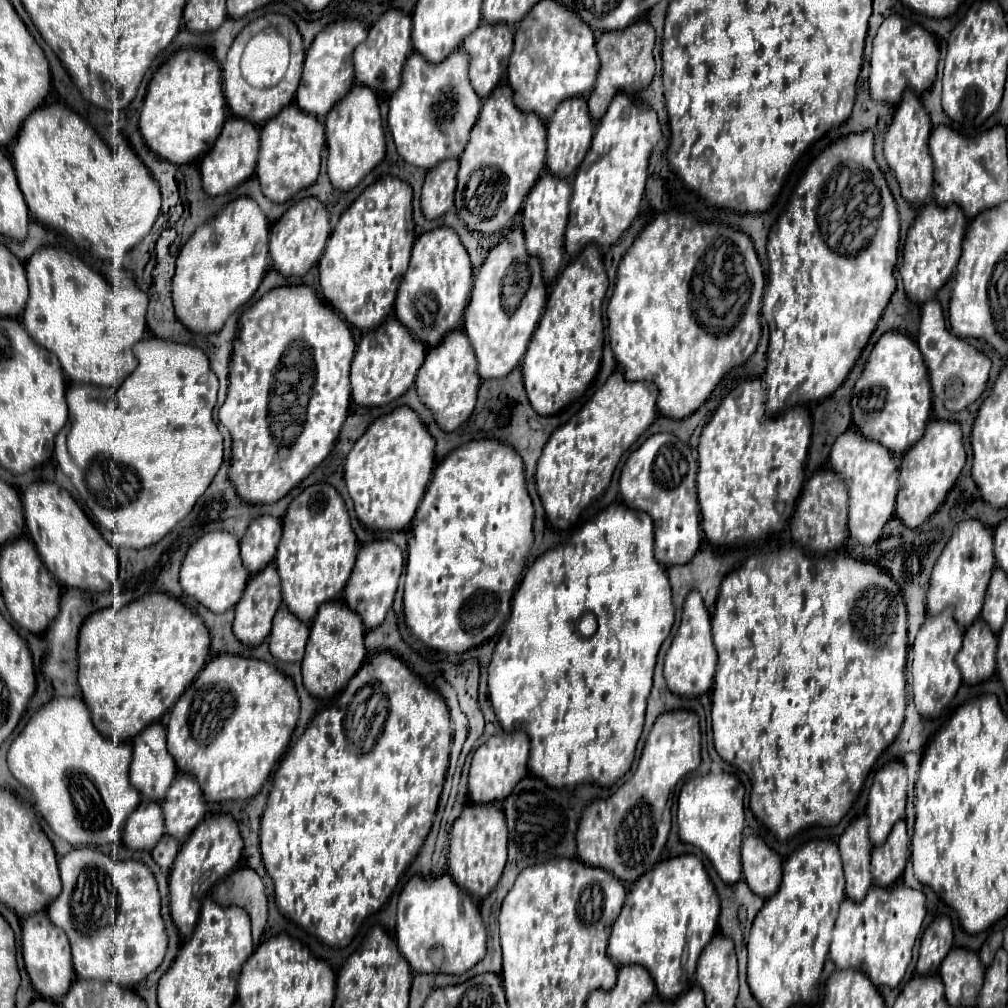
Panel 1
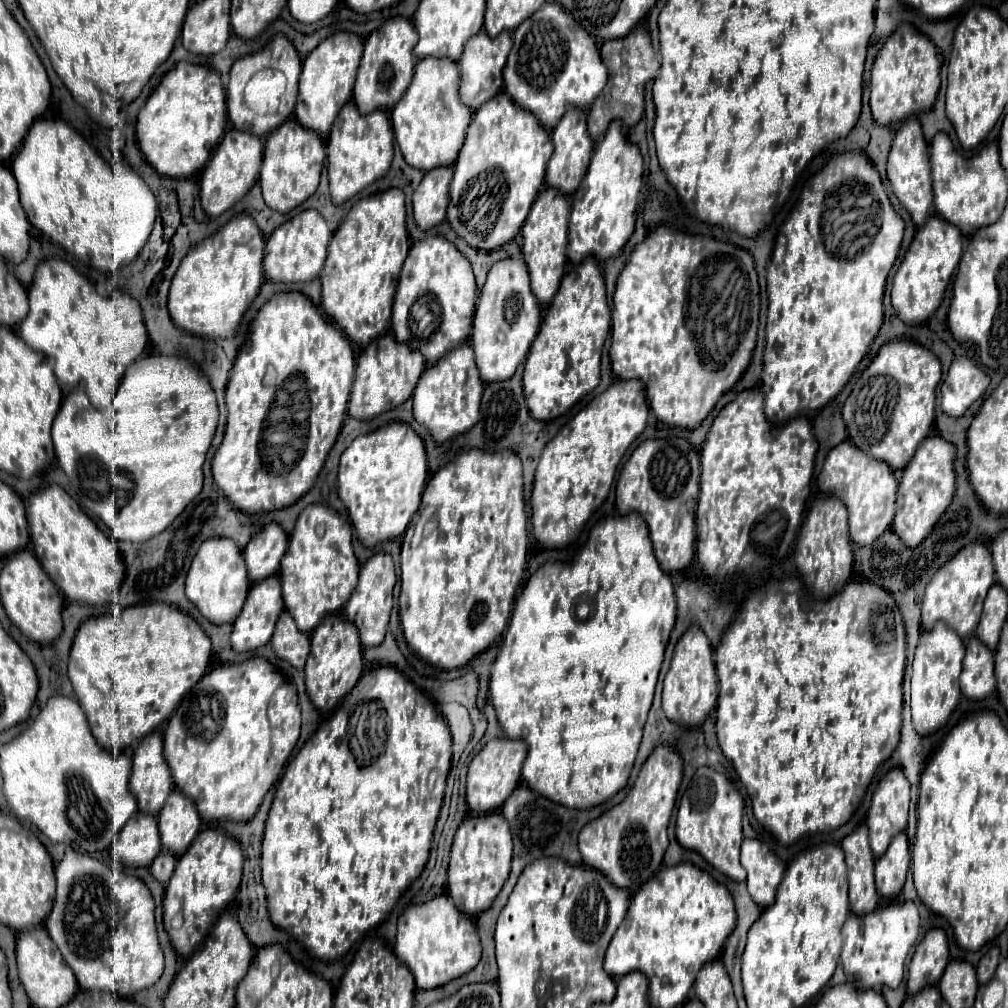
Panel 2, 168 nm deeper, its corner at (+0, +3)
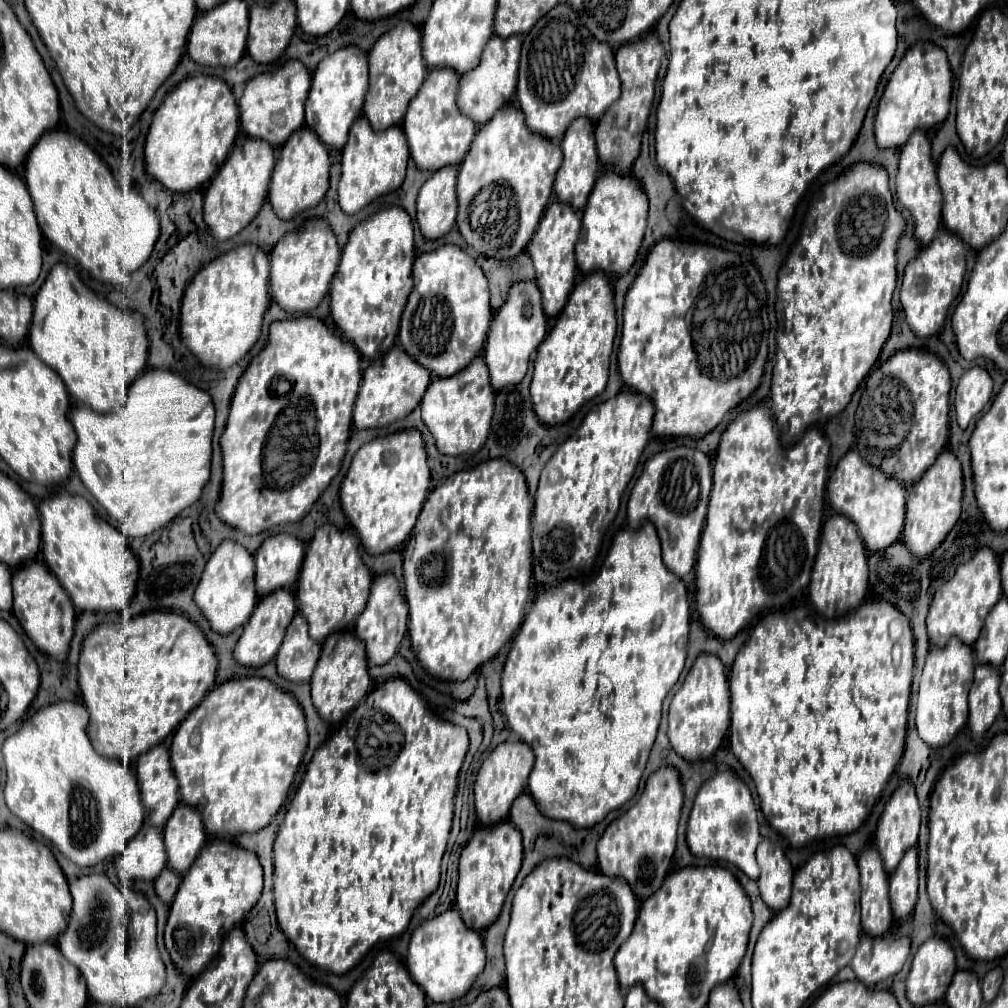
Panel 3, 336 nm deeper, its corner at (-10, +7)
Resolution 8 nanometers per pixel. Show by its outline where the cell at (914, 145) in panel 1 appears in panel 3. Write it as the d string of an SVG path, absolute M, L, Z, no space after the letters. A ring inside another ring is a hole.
M916 130L908 138L908 142L900 148L900 166L896 174L896 196L898 196L898 202L914 216L914 222L916 222L914 234L918 242L922 246L928 246L928 242L932 242L932 238L936 236L940 228L942 194L940 194L938 178L936 178L936 164L930 154L930 142L922 130Z

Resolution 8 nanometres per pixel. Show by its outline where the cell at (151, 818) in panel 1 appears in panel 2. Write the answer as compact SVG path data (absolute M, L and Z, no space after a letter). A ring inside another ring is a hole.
M136 812L122 828L116 842L116 854L120 862L130 868L146 868L160 850L162 844L158 842L156 818L152 814Z

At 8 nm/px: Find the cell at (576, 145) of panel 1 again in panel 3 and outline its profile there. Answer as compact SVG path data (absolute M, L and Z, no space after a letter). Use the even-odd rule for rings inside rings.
M576 118L576 122L568 126L560 144L564 152L564 162L556 174L554 192L560 202L570 204L574 210L582 210L600 172L600 158L596 154L596 142L594 142L594 122L590 118Z

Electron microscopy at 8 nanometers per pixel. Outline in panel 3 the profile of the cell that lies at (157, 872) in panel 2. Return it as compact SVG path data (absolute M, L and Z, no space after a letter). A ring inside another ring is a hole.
M168 866L160 872L160 876L156 878L156 892L164 902L172 902L172 896L176 894L178 886L180 886L182 876L180 874L172 874L172 870L168 870Z

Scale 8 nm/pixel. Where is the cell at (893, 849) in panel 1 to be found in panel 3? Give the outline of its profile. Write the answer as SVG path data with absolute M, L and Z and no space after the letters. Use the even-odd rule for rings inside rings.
M916 848L906 850L896 874L890 874L890 902L896 920L904 920L912 914L918 892L918 852Z

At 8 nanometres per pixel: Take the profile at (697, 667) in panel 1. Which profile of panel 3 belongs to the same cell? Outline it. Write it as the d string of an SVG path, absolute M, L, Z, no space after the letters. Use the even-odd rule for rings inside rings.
M700 654L690 668L682 688L670 702L668 738L672 748L686 760L710 758L730 726L730 688L726 668L716 654Z

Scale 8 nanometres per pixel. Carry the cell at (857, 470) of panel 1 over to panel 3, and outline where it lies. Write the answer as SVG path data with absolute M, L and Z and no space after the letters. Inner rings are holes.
M848 450L838 466L834 468L828 488L826 488L830 506L838 512L848 516L860 530L860 536L870 552L878 552L888 548L892 542L896 542L902 534L904 526L904 508L906 508L906 488L896 482L896 478L888 478L882 470L876 470L876 466L868 466L856 450Z

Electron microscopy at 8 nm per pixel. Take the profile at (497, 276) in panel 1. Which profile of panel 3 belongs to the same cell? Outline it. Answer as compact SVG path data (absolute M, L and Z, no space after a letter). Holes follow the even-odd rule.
M518 280L508 288L508 296L500 310L494 314L488 340L484 348L484 360L490 370L492 388L500 390L510 384L518 384L528 370L530 354L540 346L546 334L546 314L540 302L540 290L534 280Z

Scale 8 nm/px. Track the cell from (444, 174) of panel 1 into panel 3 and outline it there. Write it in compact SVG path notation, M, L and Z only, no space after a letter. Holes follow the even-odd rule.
M444 166L436 170L418 192L416 220L420 224L420 232L430 240L444 236L454 226L458 210L456 176L456 166Z

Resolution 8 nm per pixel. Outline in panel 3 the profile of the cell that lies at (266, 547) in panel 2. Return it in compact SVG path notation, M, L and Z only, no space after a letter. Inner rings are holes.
M290 534L266 538L256 558L256 592L266 596L276 588L292 588L304 560L304 542Z

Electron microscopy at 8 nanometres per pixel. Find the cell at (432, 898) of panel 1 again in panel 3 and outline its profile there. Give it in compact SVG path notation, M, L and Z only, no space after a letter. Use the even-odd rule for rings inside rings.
M450 908L434 918L424 920L412 932L406 968L412 974L414 982L420 988L424 988L426 996L434 1002L450 1002L454 998L464 996L468 988L474 984L476 976L484 970L484 966L486 954L482 936L480 932L468 930L468 926L464 926L456 908Z

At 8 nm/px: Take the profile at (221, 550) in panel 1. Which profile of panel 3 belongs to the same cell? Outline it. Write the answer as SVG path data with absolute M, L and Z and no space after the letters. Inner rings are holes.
M220 542L220 546L212 552L212 558L206 562L204 574L194 594L194 602L202 610L202 614L210 620L212 630L220 634L228 634L234 628L248 622L258 602L256 586L254 586L254 562L252 554L244 550L238 542Z

